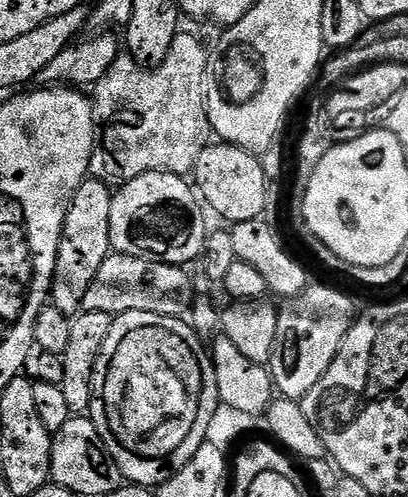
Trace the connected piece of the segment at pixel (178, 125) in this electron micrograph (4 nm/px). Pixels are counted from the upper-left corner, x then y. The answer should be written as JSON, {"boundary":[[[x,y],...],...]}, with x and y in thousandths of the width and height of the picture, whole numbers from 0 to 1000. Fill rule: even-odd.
{"boundary":[[[446,62],[419,85],[419,101],[409,109],[409,117],[400,117],[400,125],[390,131],[348,133],[314,109],[289,111],[284,125],[272,133],[272,141],[262,141],[262,149],[252,149],[252,157],[223,185],[228,239],[235,264],[243,268],[243,288],[230,296],[228,328],[223,332],[223,346],[230,356],[255,358],[260,364],[294,374],[309,370],[314,362],[328,362],[363,346],[424,346],[431,354],[453,354],[471,348],[488,310],[498,310],[498,302],[512,296],[525,280],[522,256],[512,243],[507,213],[502,211],[502,143],[512,131],[512,109],[515,99],[510,95],[500,97],[468,66]]]}

